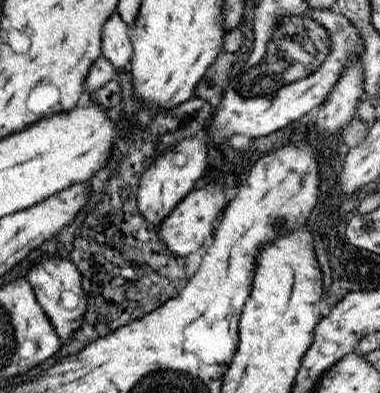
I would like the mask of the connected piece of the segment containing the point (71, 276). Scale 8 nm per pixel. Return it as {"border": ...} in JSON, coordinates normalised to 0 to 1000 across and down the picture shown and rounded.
{"border":[[[129,651],[103,662],[100,672],[87,672],[68,707],[92,743],[97,771],[113,784],[163,875],[182,873],[187,855],[213,832],[218,802],[229,791],[229,761],[213,730],[213,695],[203,677],[168,654]]]}

